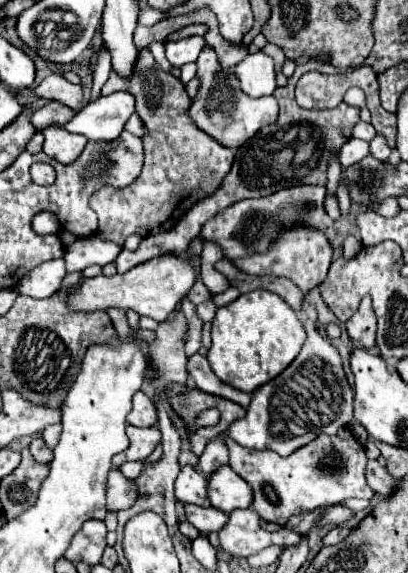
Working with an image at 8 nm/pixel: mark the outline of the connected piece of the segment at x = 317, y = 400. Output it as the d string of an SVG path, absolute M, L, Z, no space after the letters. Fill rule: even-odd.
M308 324L306 332L308 338L294 362L282 374L254 390L246 416L232 422L228 428L228 436L238 444L256 450L274 450L280 456L288 456L320 434L336 434L342 426L350 424L352 388L342 370L338 350L318 334L314 324ZM318 364L324 364L326 370L320 370ZM322 382L326 384L326 394L318 390Z

